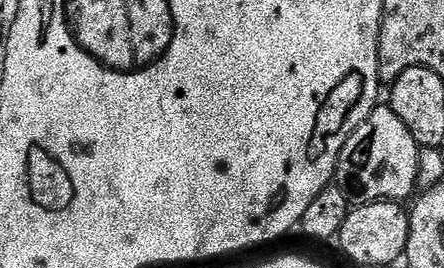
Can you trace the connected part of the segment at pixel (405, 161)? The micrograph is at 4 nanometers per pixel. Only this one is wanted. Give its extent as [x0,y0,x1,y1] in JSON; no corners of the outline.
[338,107,420,202]

